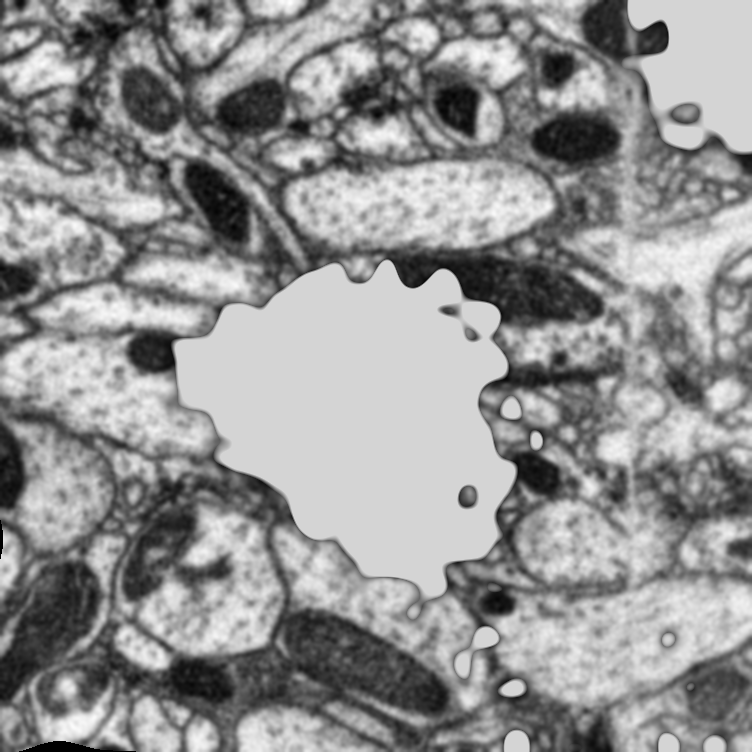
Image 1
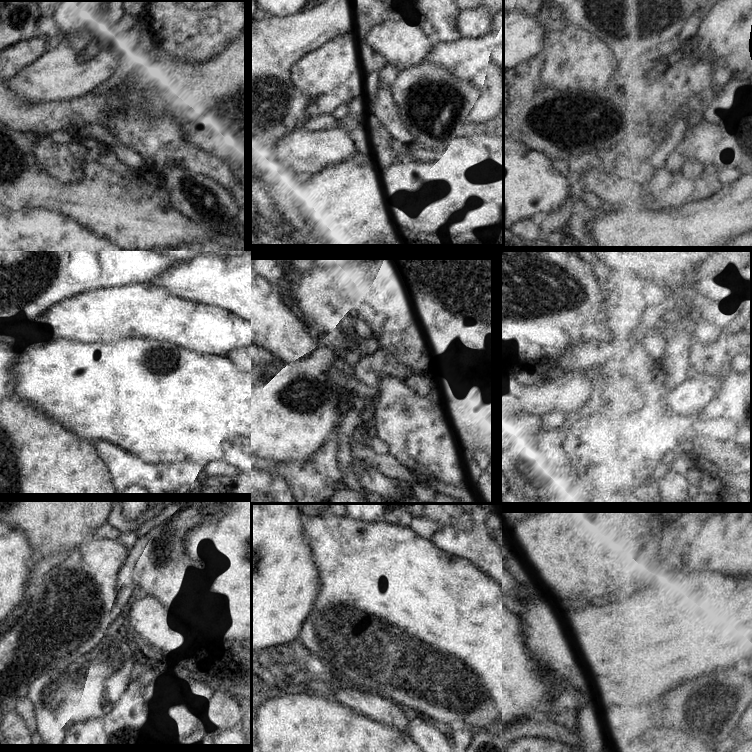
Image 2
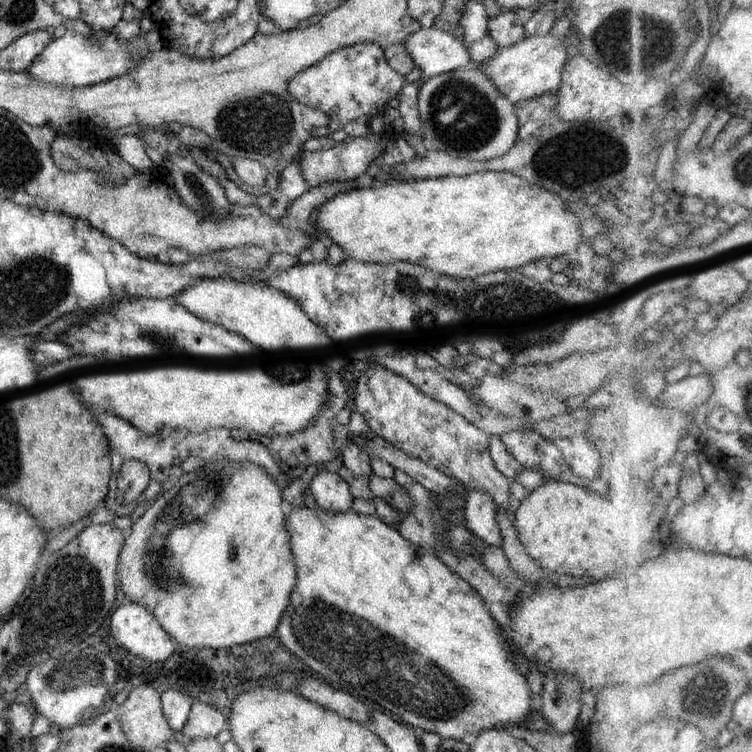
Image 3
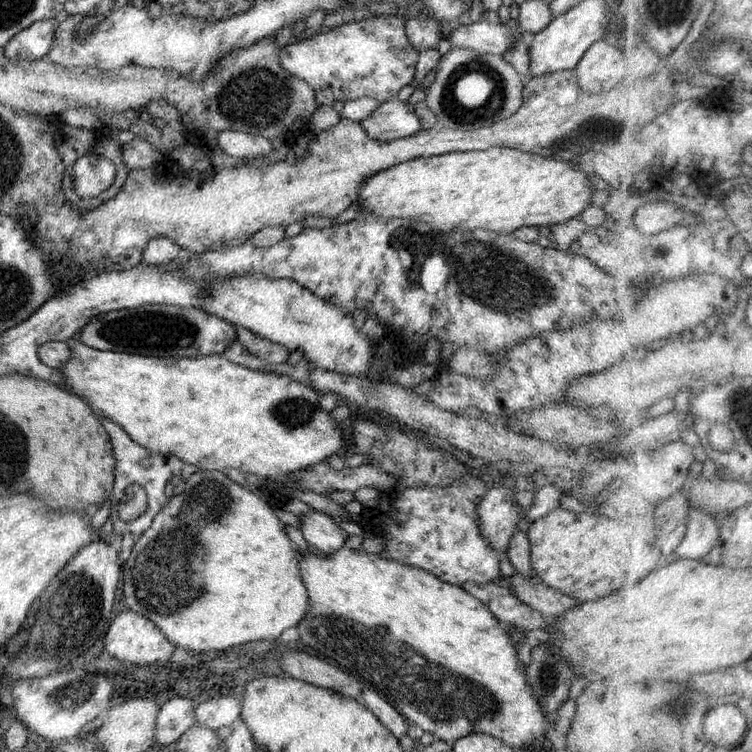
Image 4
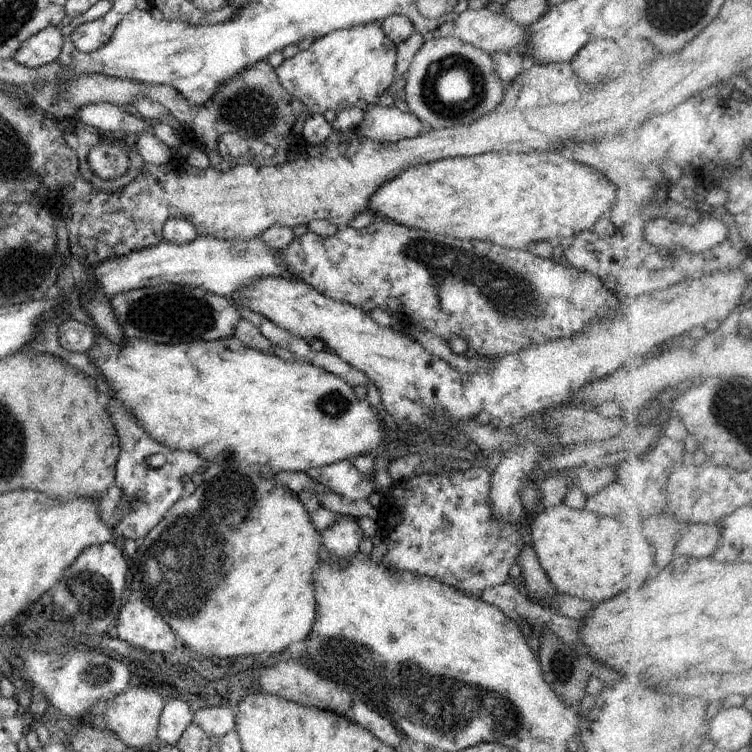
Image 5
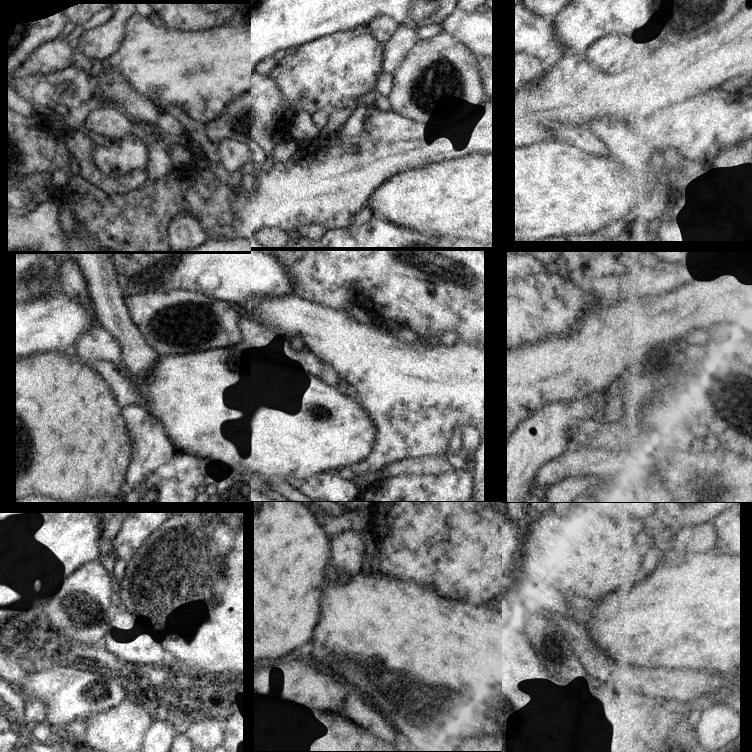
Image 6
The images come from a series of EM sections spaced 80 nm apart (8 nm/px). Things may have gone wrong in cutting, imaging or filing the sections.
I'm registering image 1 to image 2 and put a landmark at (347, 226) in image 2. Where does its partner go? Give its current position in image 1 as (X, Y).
(348, 228)

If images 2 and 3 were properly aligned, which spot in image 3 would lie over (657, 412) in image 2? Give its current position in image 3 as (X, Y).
(670, 401)

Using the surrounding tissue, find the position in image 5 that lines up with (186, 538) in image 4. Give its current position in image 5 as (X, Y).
(196, 537)

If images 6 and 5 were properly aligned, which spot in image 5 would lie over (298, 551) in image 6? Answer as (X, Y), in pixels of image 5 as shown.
(299, 547)

